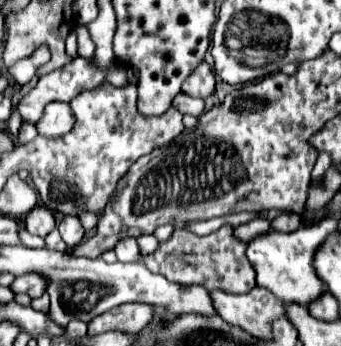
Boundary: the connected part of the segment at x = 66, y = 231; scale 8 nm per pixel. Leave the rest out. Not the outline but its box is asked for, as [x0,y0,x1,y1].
[57,217,85,249]

